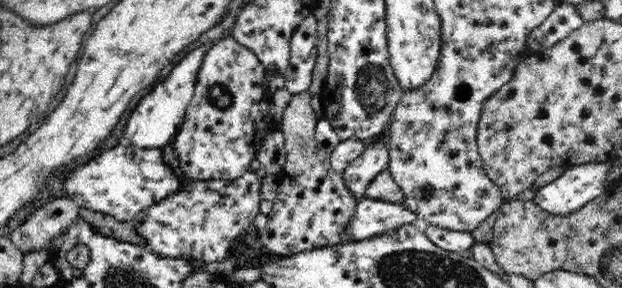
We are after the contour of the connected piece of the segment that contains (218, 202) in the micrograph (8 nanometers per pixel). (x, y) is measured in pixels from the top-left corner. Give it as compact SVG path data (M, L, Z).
M252 171L233 180L194 181L146 207L131 220L138 235L144 238L143 245L156 255L222 262L230 243L246 232L260 214L260 185L261 178Z

